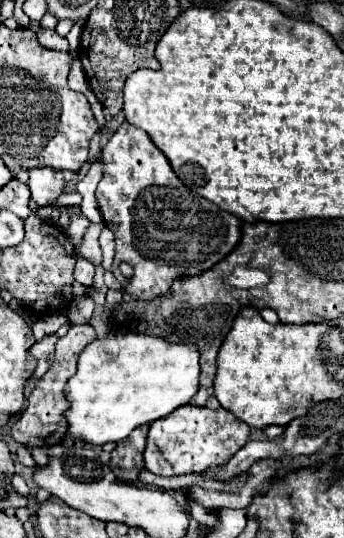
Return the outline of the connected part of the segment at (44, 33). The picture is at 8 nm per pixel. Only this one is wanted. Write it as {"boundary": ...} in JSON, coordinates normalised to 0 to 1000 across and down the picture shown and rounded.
{"boundary":[[[119,52],[119,56],[108,59],[108,74],[113,74],[113,82],[119,82],[125,89],[201,97],[201,100],[206,100],[206,91],[201,89],[201,82],[195,82],[195,74],[177,71],[177,67],[166,67],[160,56],[131,56],[131,52]]]}

